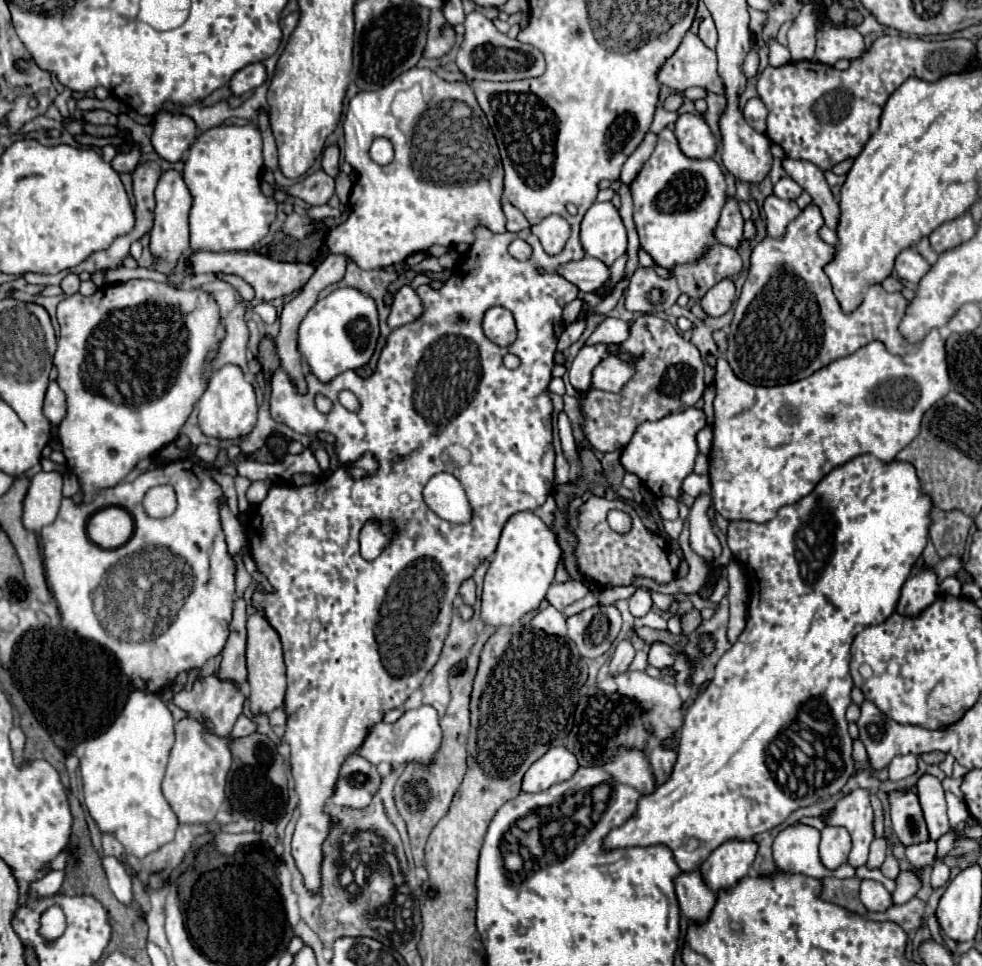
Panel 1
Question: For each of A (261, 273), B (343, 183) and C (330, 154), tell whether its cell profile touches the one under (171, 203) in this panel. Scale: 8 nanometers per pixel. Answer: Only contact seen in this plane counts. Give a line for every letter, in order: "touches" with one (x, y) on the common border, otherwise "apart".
A: touches (181, 255)
B: apart
C: apart

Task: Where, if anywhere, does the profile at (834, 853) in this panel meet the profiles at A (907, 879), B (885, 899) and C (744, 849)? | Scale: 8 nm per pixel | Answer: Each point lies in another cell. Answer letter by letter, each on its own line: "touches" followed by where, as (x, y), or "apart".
A: apart
B: apart
C: apart

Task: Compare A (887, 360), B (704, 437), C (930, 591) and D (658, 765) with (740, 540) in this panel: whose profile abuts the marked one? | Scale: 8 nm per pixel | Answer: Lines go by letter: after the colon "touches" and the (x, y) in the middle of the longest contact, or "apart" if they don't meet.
A: touches (813, 489)
B: apart
C: touches (900, 594)
D: touches (671, 769)

